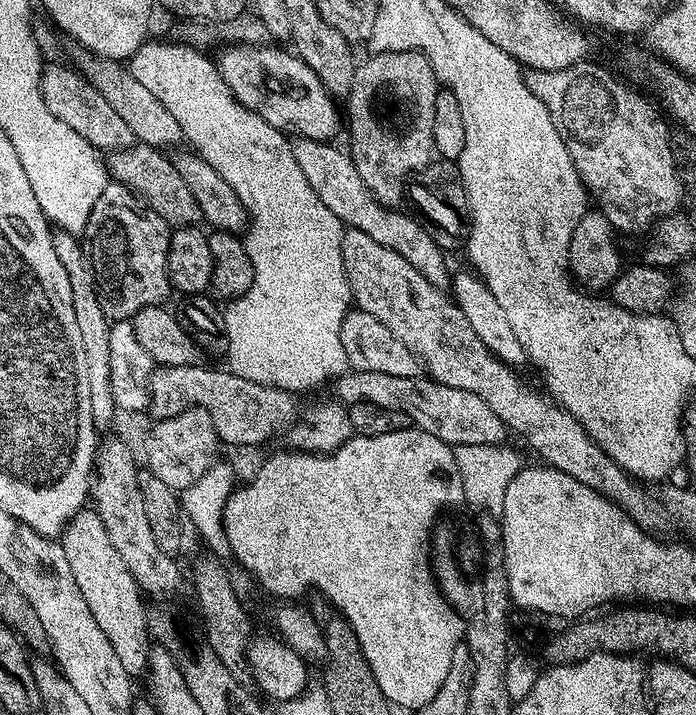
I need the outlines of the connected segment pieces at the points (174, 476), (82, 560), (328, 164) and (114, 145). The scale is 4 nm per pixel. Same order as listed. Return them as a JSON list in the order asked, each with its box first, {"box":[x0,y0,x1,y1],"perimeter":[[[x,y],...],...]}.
[{"box":[144,408,218,490],"perimeter":[[[187,408],[174,418],[157,420],[151,425],[148,437],[144,440],[144,456],[148,459],[147,471],[161,479],[166,486],[183,490],[189,488],[198,478],[217,463],[216,447],[218,441],[214,422],[204,408]]]},{"box":[58,510,150,677],"perimeter":[[[94,510],[76,512],[60,533],[58,543],[66,554],[66,562],[70,562],[74,582],[78,582],[82,598],[86,598],[86,606],[90,606],[90,614],[94,614],[94,622],[98,622],[110,646],[114,646],[114,654],[122,661],[122,670],[126,670],[128,676],[139,677],[139,672],[141,675],[148,667],[150,647],[149,613],[144,612],[146,600],[130,570],[126,570],[126,562],[122,562],[118,550],[110,543],[102,518]]]},{"box":[292,139,450,288],"perimeter":[[[297,139],[292,144],[292,153],[302,166],[302,174],[306,174],[306,182],[314,186],[314,194],[322,198],[326,210],[334,210],[334,214],[340,219],[341,225],[348,228],[362,230],[362,234],[370,234],[374,242],[402,254],[414,270],[418,270],[430,283],[439,288],[444,288],[449,283],[450,271],[444,265],[445,253],[430,238],[430,234],[407,211],[386,208],[373,198],[370,190],[366,190],[366,182],[358,175],[351,155],[344,152],[332,142],[323,140]]]},{"box":[40,62,134,153],"perimeter":[[[52,62],[45,67],[40,76],[42,102],[50,109],[50,114],[58,118],[58,122],[66,122],[74,134],[78,134],[93,149],[103,150],[105,153],[118,152],[121,148],[131,148],[134,137],[130,126],[114,111],[114,106],[98,94],[98,90],[89,82],[87,76],[81,74],[75,67],[66,68],[62,62]]]}]

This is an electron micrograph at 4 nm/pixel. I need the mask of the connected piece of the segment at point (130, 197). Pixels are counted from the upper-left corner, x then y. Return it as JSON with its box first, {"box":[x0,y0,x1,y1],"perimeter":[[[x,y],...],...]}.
{"box":[82,182,170,322],"perimeter":[[[109,182],[102,190],[102,198],[98,198],[98,202],[94,202],[94,210],[90,210],[90,222],[86,222],[82,233],[83,243],[86,245],[86,255],[88,263],[92,266],[92,276],[96,279],[96,297],[102,305],[102,310],[109,318],[109,321],[115,322],[118,320],[131,320],[134,314],[138,314],[138,310],[142,310],[146,306],[154,306],[155,304],[163,305],[164,299],[170,293],[170,285],[168,282],[168,238],[170,229],[166,221],[153,210],[145,206],[140,197],[135,192],[130,191],[125,184]]]}

